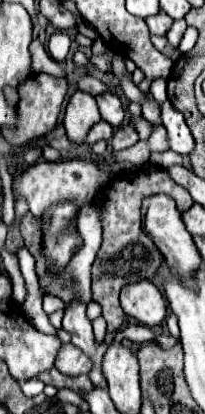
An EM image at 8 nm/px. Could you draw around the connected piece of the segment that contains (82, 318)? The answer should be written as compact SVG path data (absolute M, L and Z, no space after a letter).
M74 297L66 311L64 311L64 319L62 319L62 329L66 329L72 337L72 343L76 347L80 347L84 353L88 353L94 361L94 369L90 371L90 379L94 385L98 387L106 387L106 379L100 371L100 361L102 361L102 353L106 351L106 345L96 345L94 343L94 333L92 333L92 323L86 317L86 303L80 301L78 297Z

